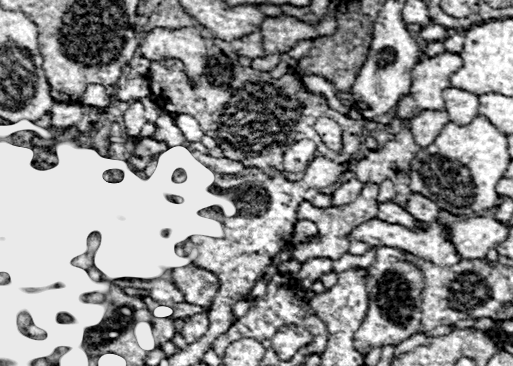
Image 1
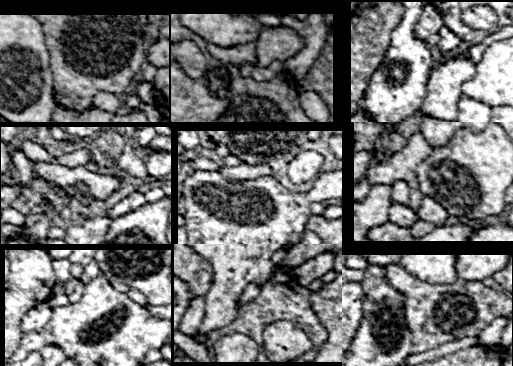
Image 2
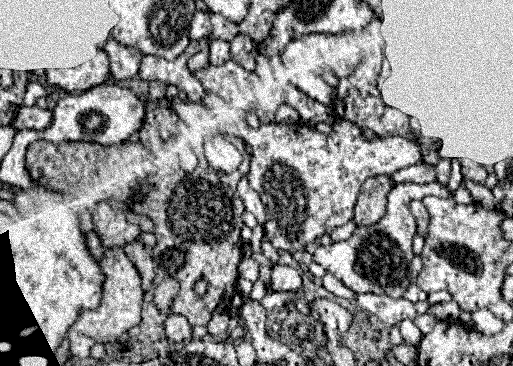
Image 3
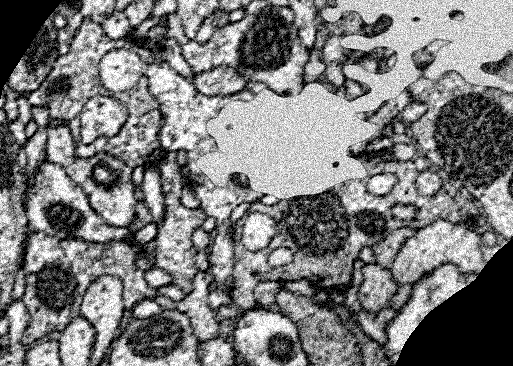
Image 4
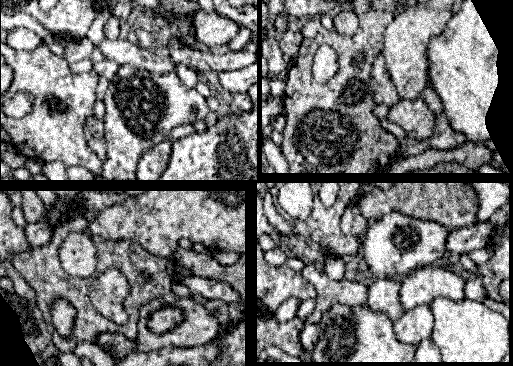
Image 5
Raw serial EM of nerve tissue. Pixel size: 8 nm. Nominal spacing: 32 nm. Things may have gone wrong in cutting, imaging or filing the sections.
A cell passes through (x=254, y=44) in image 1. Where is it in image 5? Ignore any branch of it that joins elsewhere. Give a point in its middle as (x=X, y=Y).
(x=385, y=92)

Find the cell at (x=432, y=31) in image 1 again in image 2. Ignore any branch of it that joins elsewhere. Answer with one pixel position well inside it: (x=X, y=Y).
(x=450, y=41)

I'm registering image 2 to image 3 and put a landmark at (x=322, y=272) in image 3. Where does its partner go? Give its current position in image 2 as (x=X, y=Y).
(x=149, y=197)

